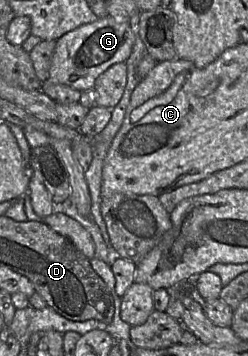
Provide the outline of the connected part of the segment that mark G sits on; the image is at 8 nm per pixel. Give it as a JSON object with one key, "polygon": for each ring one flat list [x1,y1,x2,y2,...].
{"polygon":[[111,16,81,25,56,40,49,69,49,80,79,91,92,92,97,77,116,63,125,62,136,38,135,20,116,20]]}

